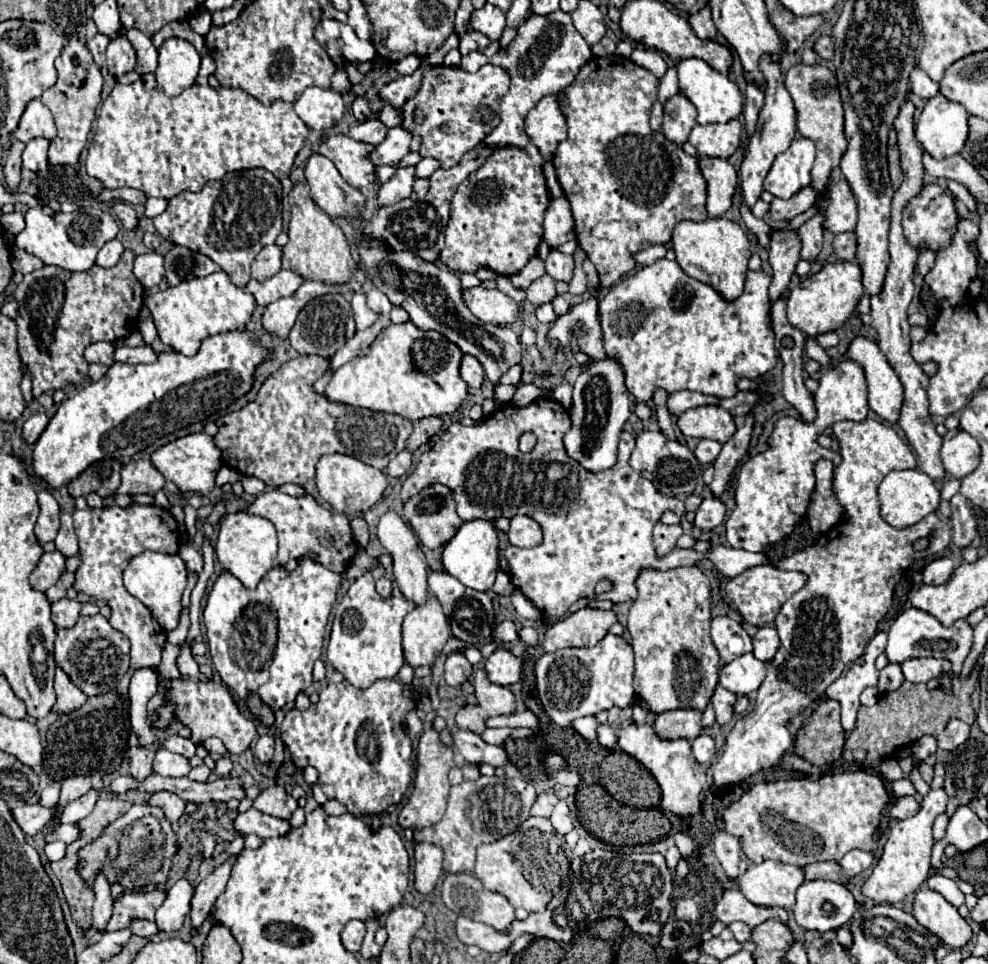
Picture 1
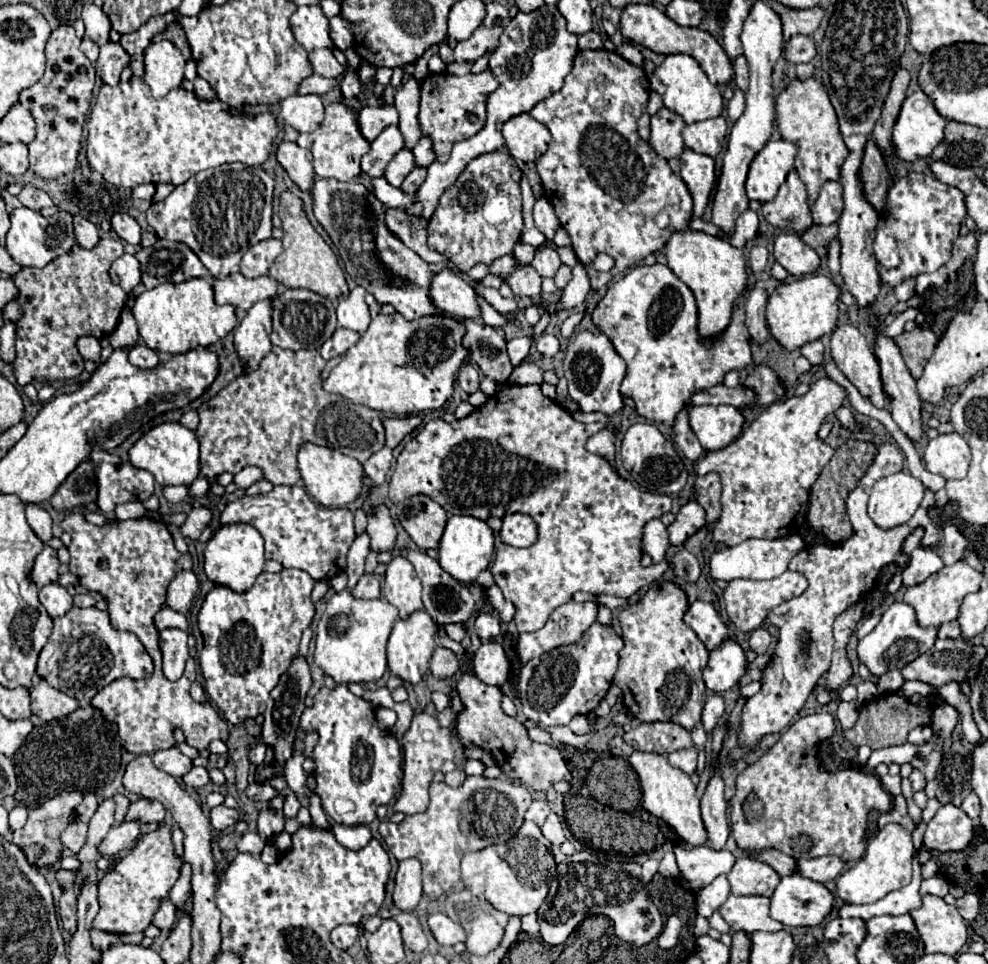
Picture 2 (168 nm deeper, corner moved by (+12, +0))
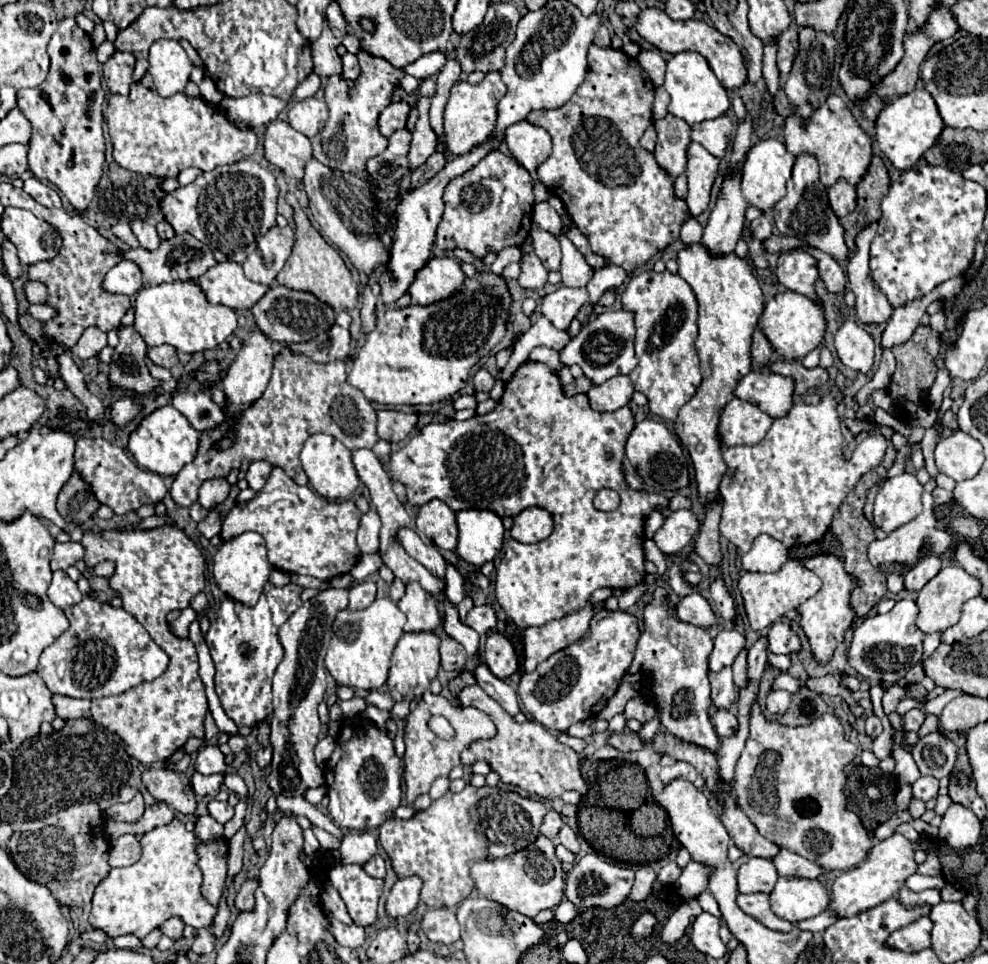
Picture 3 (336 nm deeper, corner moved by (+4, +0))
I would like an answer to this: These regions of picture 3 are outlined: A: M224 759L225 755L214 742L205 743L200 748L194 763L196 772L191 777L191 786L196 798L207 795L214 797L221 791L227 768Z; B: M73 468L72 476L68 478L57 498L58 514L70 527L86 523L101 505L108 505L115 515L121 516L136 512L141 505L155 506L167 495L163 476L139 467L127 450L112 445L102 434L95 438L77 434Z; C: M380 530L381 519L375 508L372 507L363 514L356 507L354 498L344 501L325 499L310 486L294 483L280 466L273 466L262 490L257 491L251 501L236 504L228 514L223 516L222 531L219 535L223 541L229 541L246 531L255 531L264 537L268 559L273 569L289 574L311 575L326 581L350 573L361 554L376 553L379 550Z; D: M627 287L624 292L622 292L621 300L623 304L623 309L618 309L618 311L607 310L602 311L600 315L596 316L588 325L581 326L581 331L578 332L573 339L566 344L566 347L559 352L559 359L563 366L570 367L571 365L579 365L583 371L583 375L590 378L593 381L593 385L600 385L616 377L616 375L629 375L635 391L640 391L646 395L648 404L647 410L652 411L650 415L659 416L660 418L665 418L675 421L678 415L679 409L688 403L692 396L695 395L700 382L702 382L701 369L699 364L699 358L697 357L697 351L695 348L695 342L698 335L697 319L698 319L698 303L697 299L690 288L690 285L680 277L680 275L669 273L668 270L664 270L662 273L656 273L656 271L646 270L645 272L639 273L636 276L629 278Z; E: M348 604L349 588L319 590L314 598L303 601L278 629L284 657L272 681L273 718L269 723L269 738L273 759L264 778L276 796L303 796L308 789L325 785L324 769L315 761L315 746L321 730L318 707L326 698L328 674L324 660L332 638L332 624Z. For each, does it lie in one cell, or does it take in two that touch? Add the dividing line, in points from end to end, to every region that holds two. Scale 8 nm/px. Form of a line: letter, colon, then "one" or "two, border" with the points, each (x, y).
A: two, border (196, 772), (203, 774), (218, 773), (223, 776)
B: two, border (74, 469), (89, 487), (101, 504)
C: two, border (362, 513), (356, 530), (356, 543), (361, 553)
D: two, border (623, 309), (630, 310), (634, 314), (634, 353), (637, 363), (629, 374)
E: one

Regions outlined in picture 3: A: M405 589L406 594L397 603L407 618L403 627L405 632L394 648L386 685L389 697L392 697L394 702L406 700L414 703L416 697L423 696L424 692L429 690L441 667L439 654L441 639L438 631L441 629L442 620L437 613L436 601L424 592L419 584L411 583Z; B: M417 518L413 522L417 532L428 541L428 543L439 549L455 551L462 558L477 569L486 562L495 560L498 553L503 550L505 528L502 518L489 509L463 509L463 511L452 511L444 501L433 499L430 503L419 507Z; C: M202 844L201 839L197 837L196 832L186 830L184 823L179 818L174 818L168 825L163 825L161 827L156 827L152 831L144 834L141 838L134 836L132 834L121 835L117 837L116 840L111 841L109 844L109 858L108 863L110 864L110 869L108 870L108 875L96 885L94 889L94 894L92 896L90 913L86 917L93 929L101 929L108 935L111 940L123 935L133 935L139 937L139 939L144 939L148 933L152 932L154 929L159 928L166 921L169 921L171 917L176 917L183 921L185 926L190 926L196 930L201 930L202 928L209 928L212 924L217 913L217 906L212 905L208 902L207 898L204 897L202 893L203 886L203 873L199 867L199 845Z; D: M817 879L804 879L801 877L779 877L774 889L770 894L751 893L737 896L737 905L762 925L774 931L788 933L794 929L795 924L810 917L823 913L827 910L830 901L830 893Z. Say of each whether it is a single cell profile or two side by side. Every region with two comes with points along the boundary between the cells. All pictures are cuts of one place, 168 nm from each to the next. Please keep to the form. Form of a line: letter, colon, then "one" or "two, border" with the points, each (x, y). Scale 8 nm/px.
A: two, border (404, 632), (421, 632), (437, 632)
B: two, border (456, 512), (457, 544), (455, 550)
C: two, border (140, 838), (138, 840), (141, 849), (139, 858), (127, 866), (111, 868)
D: two, border (769, 894), (768, 899), (771, 910), (777, 916), (794, 924)

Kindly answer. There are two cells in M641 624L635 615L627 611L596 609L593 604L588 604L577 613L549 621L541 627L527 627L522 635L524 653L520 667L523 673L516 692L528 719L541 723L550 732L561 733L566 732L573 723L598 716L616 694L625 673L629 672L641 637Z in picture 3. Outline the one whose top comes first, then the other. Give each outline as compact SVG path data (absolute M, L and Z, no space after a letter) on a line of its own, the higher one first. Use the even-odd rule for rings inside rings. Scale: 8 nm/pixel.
M593 604L562 619L549 621L541 627L527 627L523 631L524 653L520 663L523 674L530 673L554 653L579 641L589 629L596 608Z
M596 609L596 613L593 613L592 620L590 620L588 631L579 641L551 655L534 671L521 674L522 678L516 692L519 695L522 711L528 715L528 719L541 723L550 732L561 733L566 732L573 723L585 721L594 715L598 716L610 698L616 694L625 673L629 672L638 640L641 637L641 624L635 615L630 615L627 611Z

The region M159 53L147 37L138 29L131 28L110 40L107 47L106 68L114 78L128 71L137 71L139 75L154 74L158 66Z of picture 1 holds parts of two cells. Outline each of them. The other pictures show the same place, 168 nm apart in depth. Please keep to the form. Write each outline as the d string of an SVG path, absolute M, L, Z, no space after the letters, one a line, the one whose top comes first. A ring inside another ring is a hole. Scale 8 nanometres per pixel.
M131 28L124 32L137 55L137 67L134 69L139 75L154 74L158 66L159 53L152 44L152 38L147 37L138 29Z
M121 33L116 39L110 40L105 67L114 78L120 77L128 71L135 71L134 69L137 67L136 51L124 33Z

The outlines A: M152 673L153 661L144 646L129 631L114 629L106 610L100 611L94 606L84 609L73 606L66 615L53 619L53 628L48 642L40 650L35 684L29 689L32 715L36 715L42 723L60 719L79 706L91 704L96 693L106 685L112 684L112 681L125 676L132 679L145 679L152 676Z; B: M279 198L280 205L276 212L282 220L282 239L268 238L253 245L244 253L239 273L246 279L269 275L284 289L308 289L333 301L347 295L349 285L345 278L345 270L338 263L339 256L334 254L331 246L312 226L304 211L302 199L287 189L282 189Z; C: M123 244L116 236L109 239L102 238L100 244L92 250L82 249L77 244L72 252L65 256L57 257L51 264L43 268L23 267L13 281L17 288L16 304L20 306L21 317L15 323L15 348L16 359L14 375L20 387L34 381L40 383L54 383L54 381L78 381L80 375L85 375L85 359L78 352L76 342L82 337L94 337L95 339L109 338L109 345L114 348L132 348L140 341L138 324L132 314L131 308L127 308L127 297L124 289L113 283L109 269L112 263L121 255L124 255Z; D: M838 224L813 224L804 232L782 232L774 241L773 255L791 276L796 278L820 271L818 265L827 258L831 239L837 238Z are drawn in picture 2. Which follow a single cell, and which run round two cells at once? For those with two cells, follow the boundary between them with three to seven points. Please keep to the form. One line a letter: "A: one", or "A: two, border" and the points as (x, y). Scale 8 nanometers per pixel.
A: two, border (36, 676), (44, 678), (56, 688), (73, 696), (80, 705)
B: two, border (281, 240), (282, 249), (270, 265), (267, 274)
C: two, border (126, 308), (121, 311), (117, 324), (109, 334), (109, 337)
D: two, border (801, 234), (800, 237), (823, 259)

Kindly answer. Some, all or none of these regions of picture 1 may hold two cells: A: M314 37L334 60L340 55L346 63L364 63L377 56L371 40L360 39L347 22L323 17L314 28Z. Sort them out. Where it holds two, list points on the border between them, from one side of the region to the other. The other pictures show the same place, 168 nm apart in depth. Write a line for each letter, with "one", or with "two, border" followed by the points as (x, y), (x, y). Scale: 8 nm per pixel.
A: one

